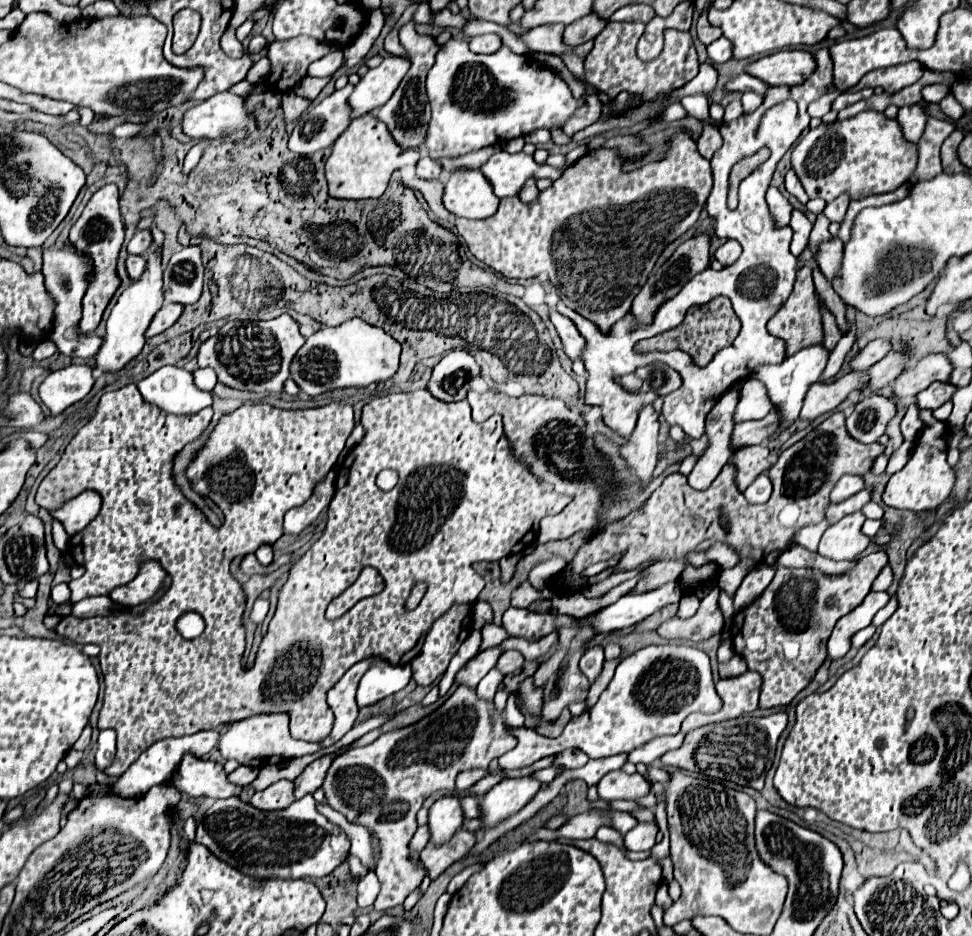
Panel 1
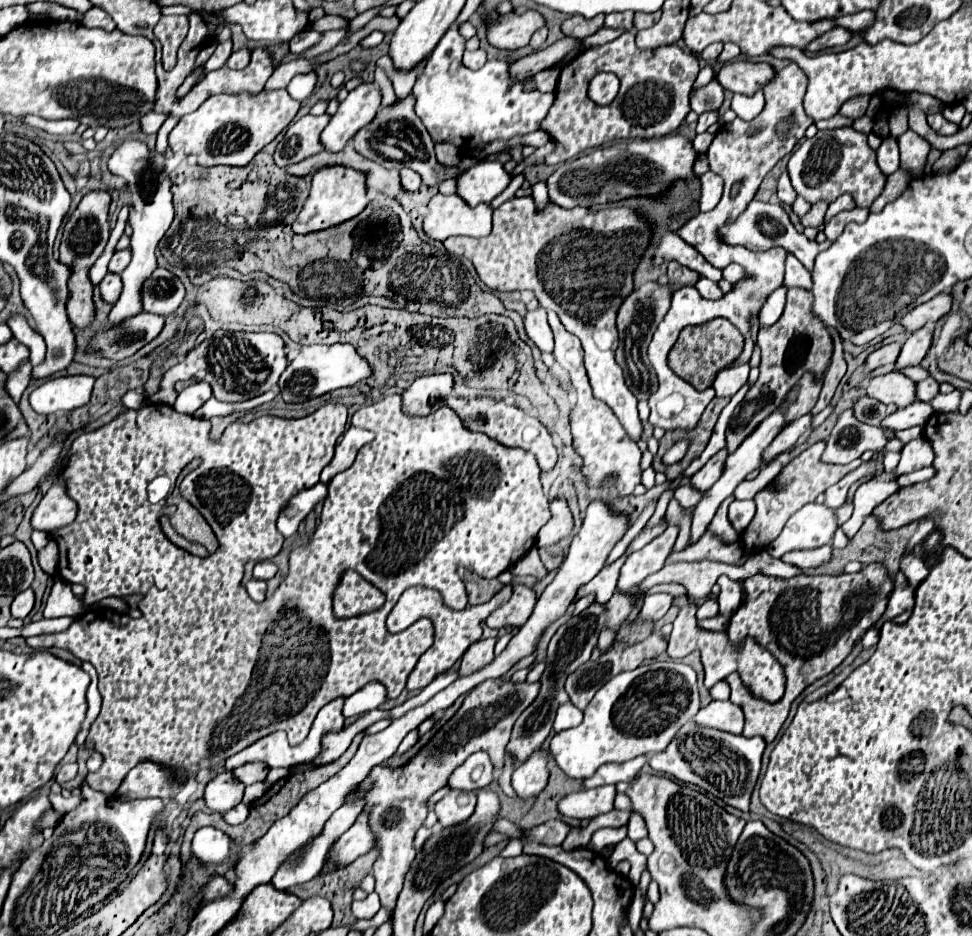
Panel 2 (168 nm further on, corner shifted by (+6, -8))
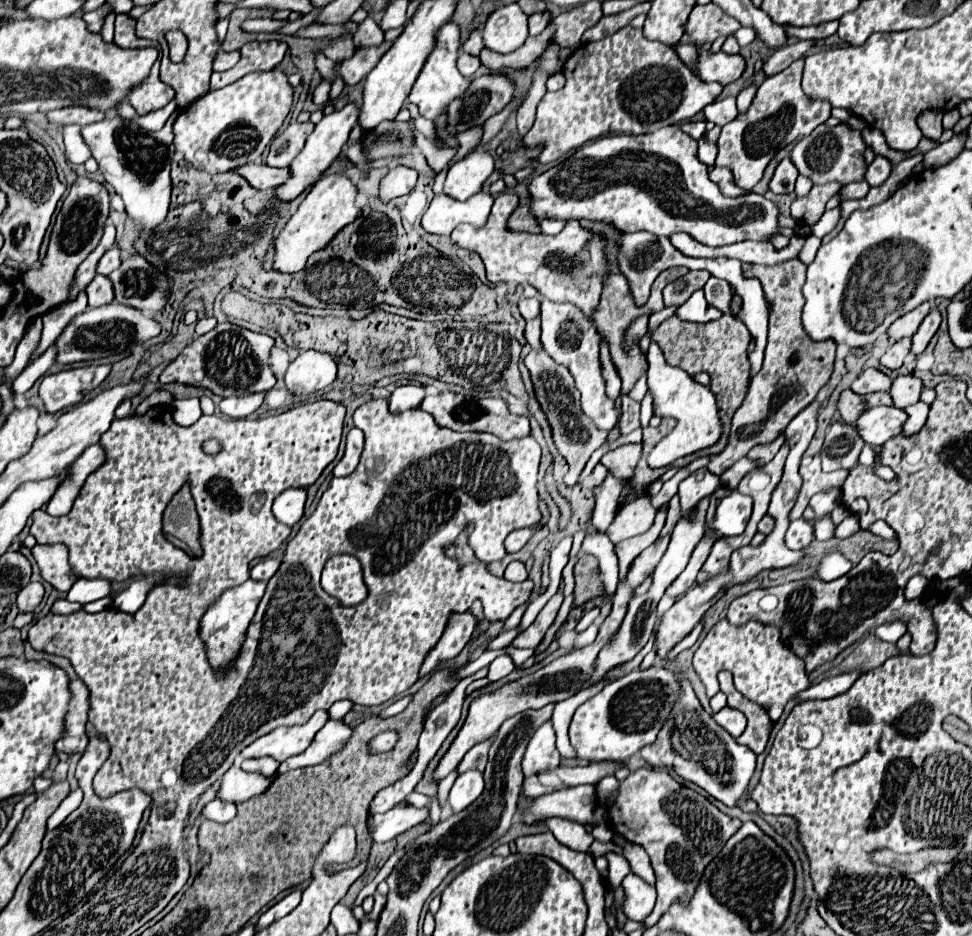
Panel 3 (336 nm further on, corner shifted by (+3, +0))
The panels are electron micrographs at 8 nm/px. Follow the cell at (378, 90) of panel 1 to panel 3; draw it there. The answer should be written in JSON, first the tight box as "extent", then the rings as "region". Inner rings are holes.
{"extent":[276,102,360,202],"region":[[[348,102],[342,110],[336,110],[336,112],[328,114],[328,116],[324,116],[324,118],[316,124],[314,132],[312,132],[312,134],[308,136],[308,140],[306,140],[304,150],[302,150],[302,152],[296,156],[296,160],[290,164],[290,168],[292,168],[292,178],[290,178],[288,182],[284,182],[282,186],[278,186],[278,190],[276,190],[276,198],[278,198],[280,202],[288,202],[288,200],[296,198],[304,188],[312,186],[312,184],[322,176],[322,172],[324,172],[324,170],[338,158],[338,154],[342,152],[342,146],[346,144],[346,140],[348,140],[348,136],[350,136],[350,130],[358,124],[358,116],[360,116],[358,104],[356,104],[356,102]]]}

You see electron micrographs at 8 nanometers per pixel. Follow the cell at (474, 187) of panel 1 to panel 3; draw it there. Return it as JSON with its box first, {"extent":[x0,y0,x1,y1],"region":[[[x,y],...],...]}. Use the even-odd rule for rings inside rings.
{"extent":[422,192,494,236],"region":[[[478,192],[466,202],[454,200],[446,194],[436,194],[428,210],[422,216],[422,228],[430,234],[450,236],[460,224],[472,224],[476,228],[486,226],[494,198],[488,192]]]}

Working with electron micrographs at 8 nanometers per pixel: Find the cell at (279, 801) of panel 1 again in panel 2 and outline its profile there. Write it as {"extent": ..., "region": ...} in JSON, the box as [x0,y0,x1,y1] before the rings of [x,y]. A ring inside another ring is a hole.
{"extent":[223,802,249,826],"region":[[[241,802],[239,806],[235,806],[233,810],[229,810],[229,812],[225,812],[225,814],[223,814],[225,822],[227,822],[227,824],[231,824],[231,826],[241,824],[247,816],[249,816],[249,808],[247,808],[243,802]]]}

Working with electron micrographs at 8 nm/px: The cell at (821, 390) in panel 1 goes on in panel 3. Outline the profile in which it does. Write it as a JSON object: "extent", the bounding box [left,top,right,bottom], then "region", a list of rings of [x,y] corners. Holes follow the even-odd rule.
{"extent":[852,368,892,394],"region":[[[866,368],[860,378],[852,384],[852,390],[858,394],[872,394],[872,392],[890,392],[892,378],[880,372],[878,368]]]}

